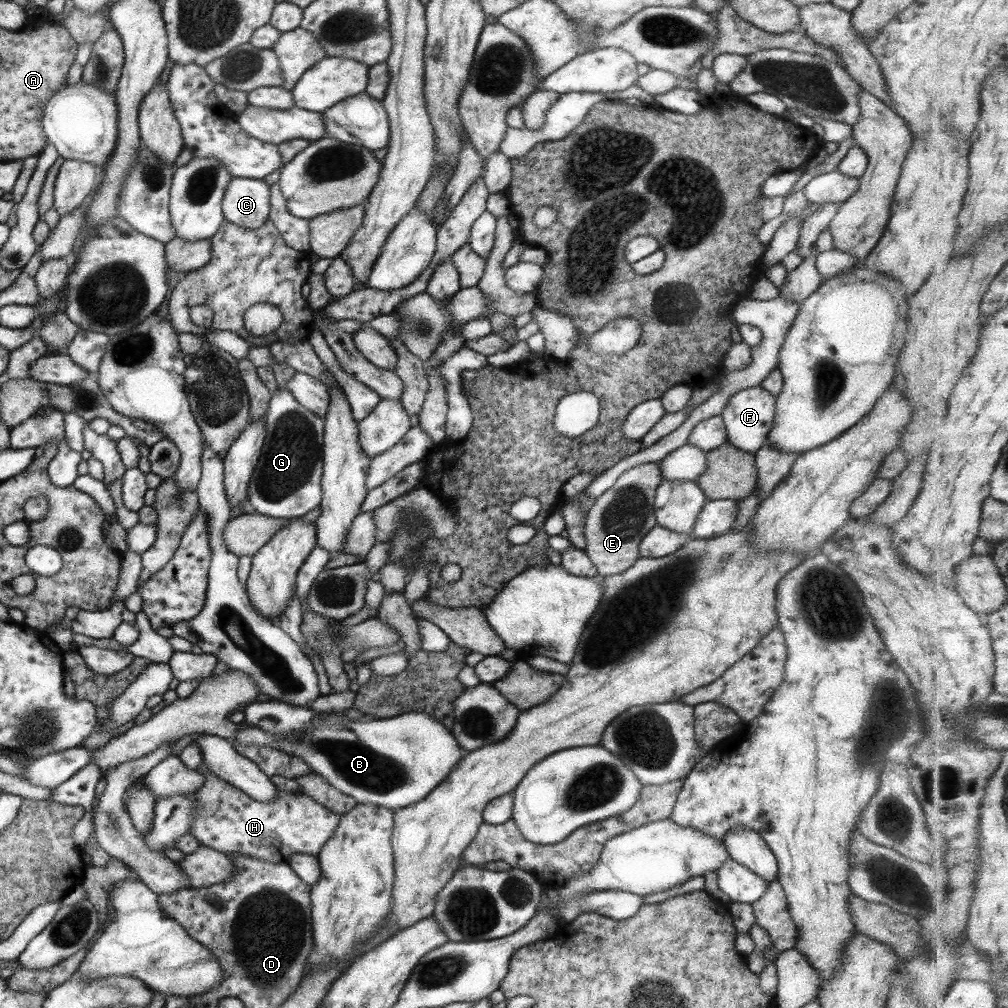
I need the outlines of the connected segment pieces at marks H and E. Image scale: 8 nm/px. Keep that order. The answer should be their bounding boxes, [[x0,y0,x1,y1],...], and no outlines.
[[188,762,339,861],[584,461,662,577]]

